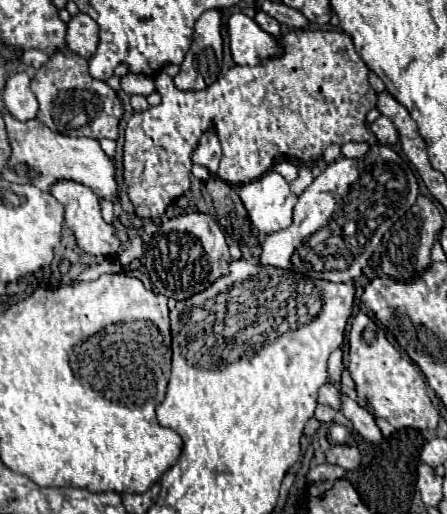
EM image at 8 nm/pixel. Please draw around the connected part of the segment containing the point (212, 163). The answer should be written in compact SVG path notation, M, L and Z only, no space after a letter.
M205 133L199 141L199 147L193 153L193 163L199 163L201 167L205 167L211 175L217 173L219 167L219 159L221 159L221 145L219 139L211 133Z

